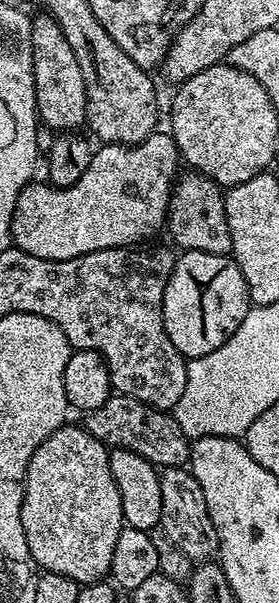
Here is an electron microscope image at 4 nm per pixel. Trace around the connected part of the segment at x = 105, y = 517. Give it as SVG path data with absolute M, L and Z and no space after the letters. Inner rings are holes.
M66 423L39 446L35 455L31 455L24 487L21 518L27 535L27 547L31 547L31 555L38 566L47 573L67 575L80 586L106 580L113 567L115 545L125 525L123 503L115 475L111 475L107 446L80 424Z

